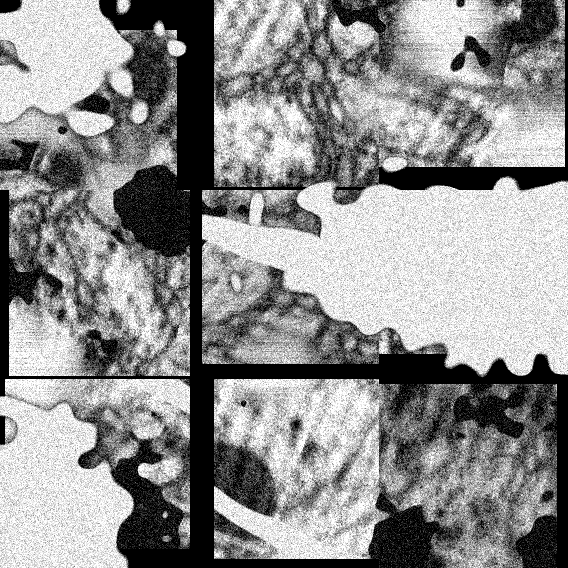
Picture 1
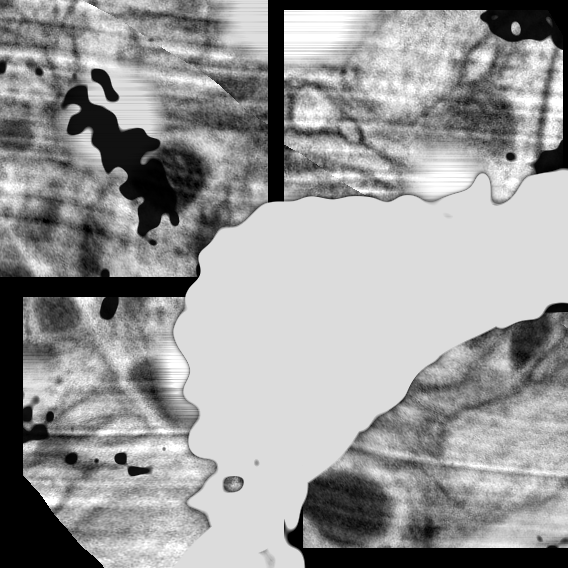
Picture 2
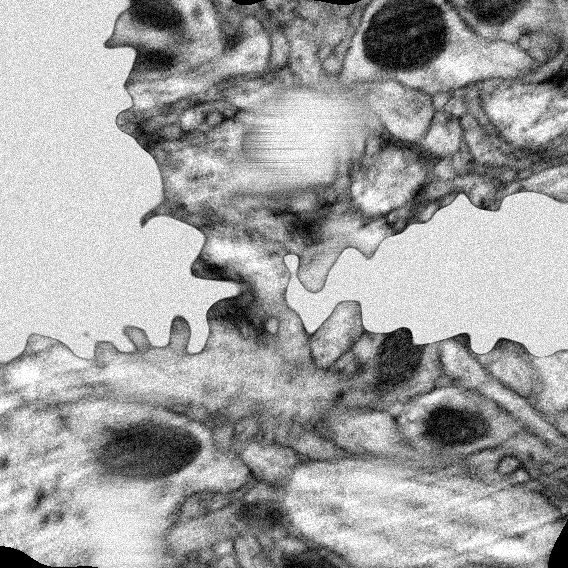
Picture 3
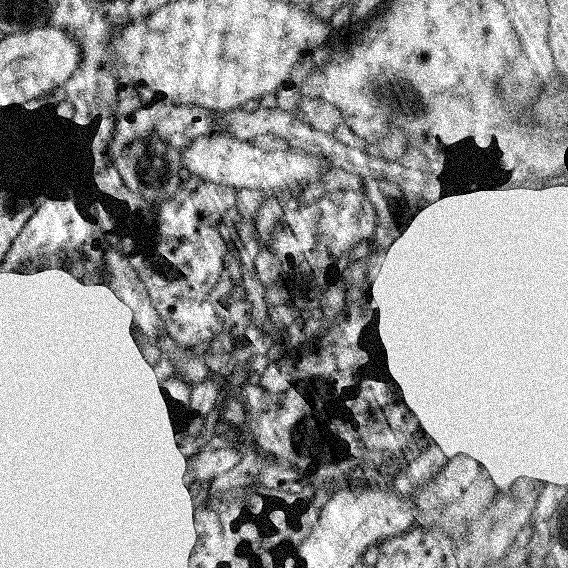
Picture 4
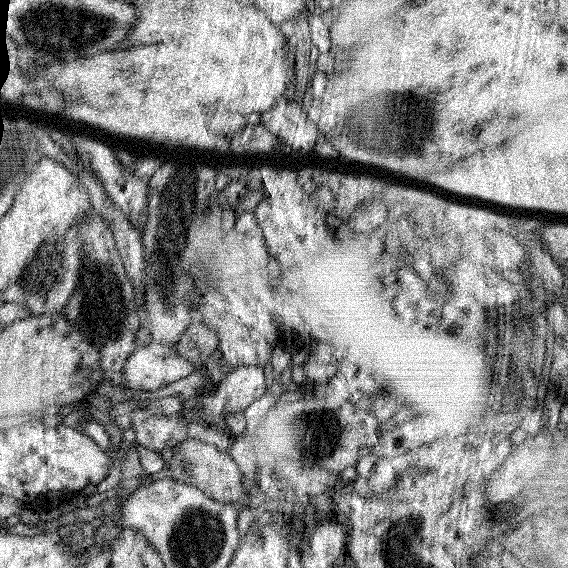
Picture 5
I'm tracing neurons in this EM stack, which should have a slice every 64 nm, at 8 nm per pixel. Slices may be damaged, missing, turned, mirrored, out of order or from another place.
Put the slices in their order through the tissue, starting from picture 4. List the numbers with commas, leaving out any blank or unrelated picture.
4, 2, 1, 5, 3

